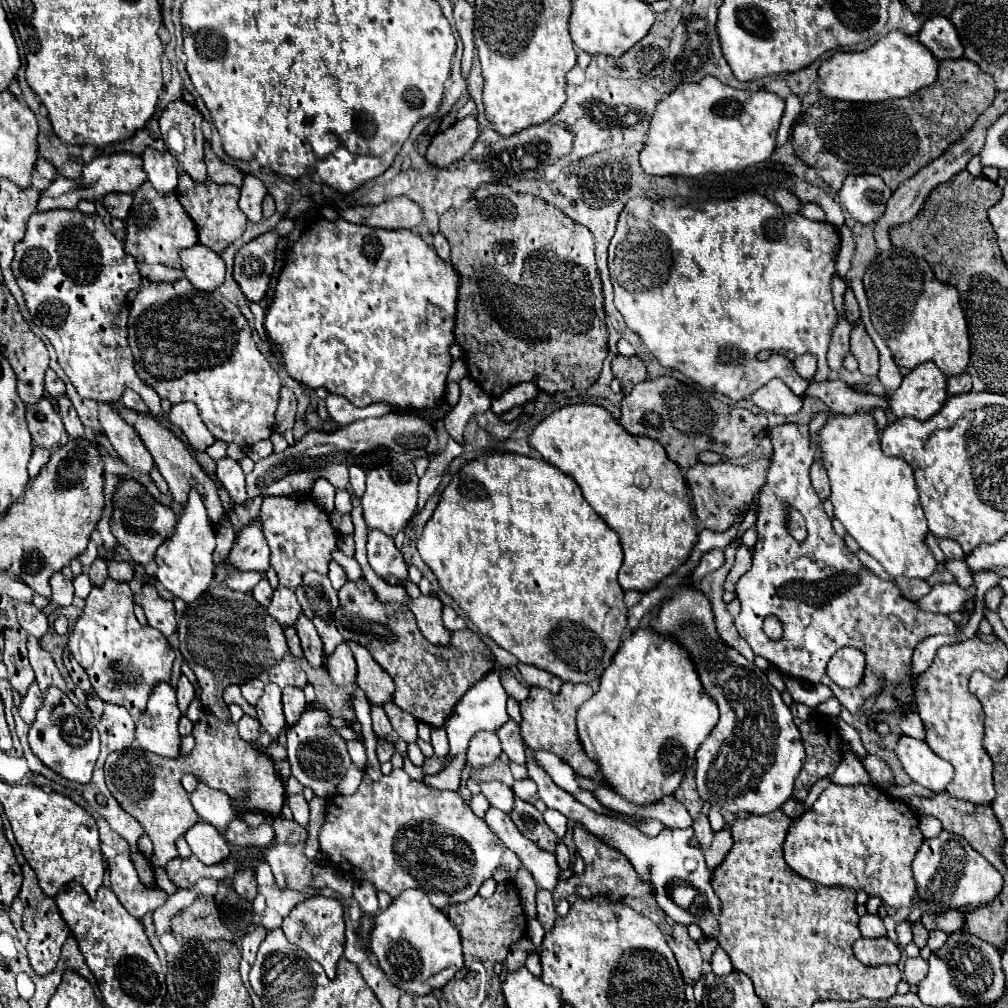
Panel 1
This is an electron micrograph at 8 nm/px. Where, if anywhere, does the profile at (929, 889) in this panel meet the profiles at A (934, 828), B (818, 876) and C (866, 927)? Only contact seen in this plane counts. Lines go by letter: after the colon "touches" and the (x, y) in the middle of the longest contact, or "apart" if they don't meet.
A: touches (934, 836)
B: touches (911, 869)
C: apart

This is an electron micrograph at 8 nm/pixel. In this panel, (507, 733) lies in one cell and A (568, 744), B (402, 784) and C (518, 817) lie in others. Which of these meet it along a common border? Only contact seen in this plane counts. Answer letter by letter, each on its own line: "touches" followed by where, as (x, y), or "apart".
A: touches (520, 735)
B: apart
C: apart

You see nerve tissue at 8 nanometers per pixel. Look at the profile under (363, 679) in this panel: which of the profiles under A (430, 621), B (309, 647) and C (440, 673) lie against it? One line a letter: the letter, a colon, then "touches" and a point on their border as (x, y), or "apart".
A: apart
B: apart
C: touches (377, 663)

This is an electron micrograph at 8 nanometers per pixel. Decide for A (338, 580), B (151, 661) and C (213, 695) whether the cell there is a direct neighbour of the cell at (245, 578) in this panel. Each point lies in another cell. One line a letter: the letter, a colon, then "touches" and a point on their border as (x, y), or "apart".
A: apart
B: apart
C: touches (235, 590)

